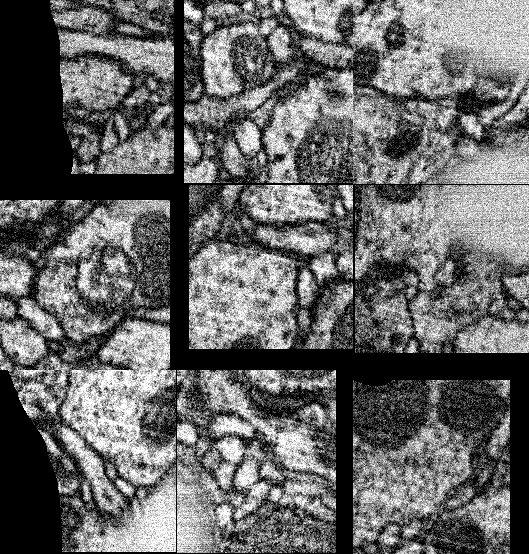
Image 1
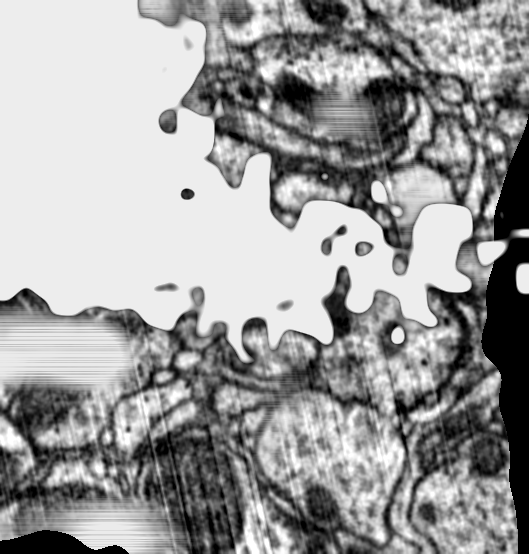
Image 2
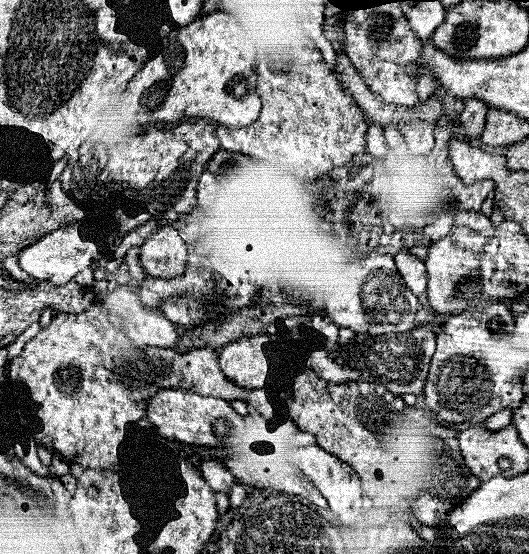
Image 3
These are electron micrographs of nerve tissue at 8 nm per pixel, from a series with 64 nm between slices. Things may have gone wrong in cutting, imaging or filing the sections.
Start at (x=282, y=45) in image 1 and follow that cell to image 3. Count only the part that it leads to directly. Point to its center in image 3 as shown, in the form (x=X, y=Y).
(x=413, y=271)

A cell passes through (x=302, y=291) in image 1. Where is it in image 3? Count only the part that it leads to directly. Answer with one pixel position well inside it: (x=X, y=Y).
(x=214, y=473)

